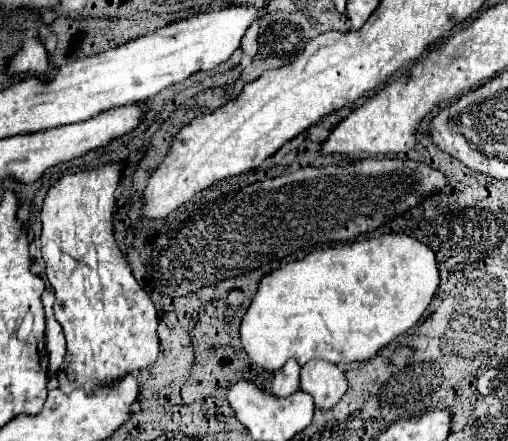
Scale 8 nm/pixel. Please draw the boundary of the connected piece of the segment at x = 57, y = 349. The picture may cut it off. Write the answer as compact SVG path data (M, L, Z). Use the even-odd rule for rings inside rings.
M52 315L46 318L45 339L46 351L50 355L50 373L56 373L66 355L66 341L60 323Z

